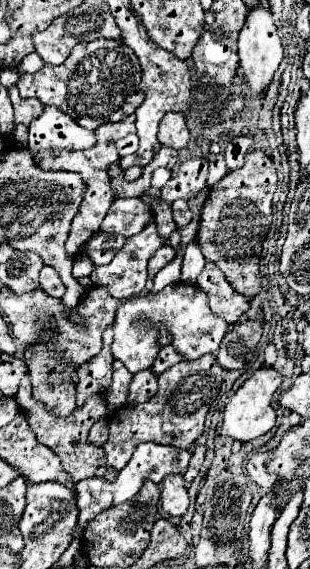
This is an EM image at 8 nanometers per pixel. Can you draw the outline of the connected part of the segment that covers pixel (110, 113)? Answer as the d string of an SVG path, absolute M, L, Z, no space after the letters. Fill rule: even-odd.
M97 39L87 45L79 43L61 65L43 65L33 75L19 75L23 97L37 97L43 105L55 105L71 115L81 127L95 129L107 121L121 121L143 103L141 65L137 55L121 41Z

